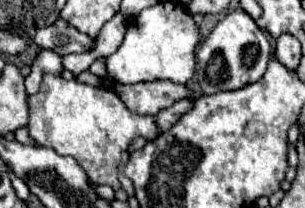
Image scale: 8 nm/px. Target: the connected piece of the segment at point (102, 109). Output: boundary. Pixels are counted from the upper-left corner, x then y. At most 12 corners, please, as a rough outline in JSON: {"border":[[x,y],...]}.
{"border":[[44,76],[30,136],[122,188],[122,152],[160,134],[114,92]]}

